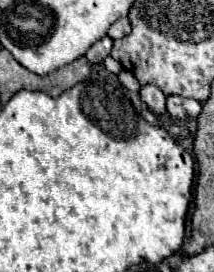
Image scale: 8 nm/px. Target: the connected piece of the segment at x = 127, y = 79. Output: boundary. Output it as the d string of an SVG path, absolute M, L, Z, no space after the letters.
M121 70L121 72L119 72L119 80L121 80L123 86L127 86L127 88L133 90L133 92L139 92L139 90L141 90L139 80L137 80L131 72L127 72L127 70Z

